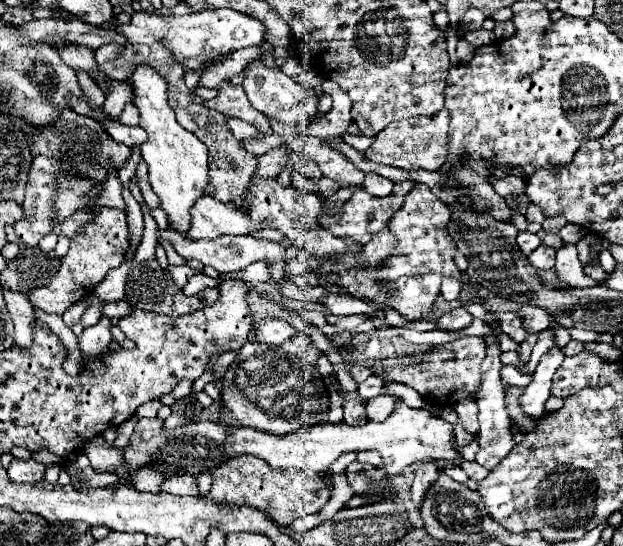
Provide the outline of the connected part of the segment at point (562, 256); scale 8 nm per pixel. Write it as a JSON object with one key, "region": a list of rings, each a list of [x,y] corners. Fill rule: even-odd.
{"region":[[[562,245],[558,249],[554,269],[556,269],[556,279],[558,279],[560,287],[586,289],[586,287],[598,285],[598,281],[594,281],[592,277],[588,277],[584,273],[584,265],[580,263],[574,245]]]}

